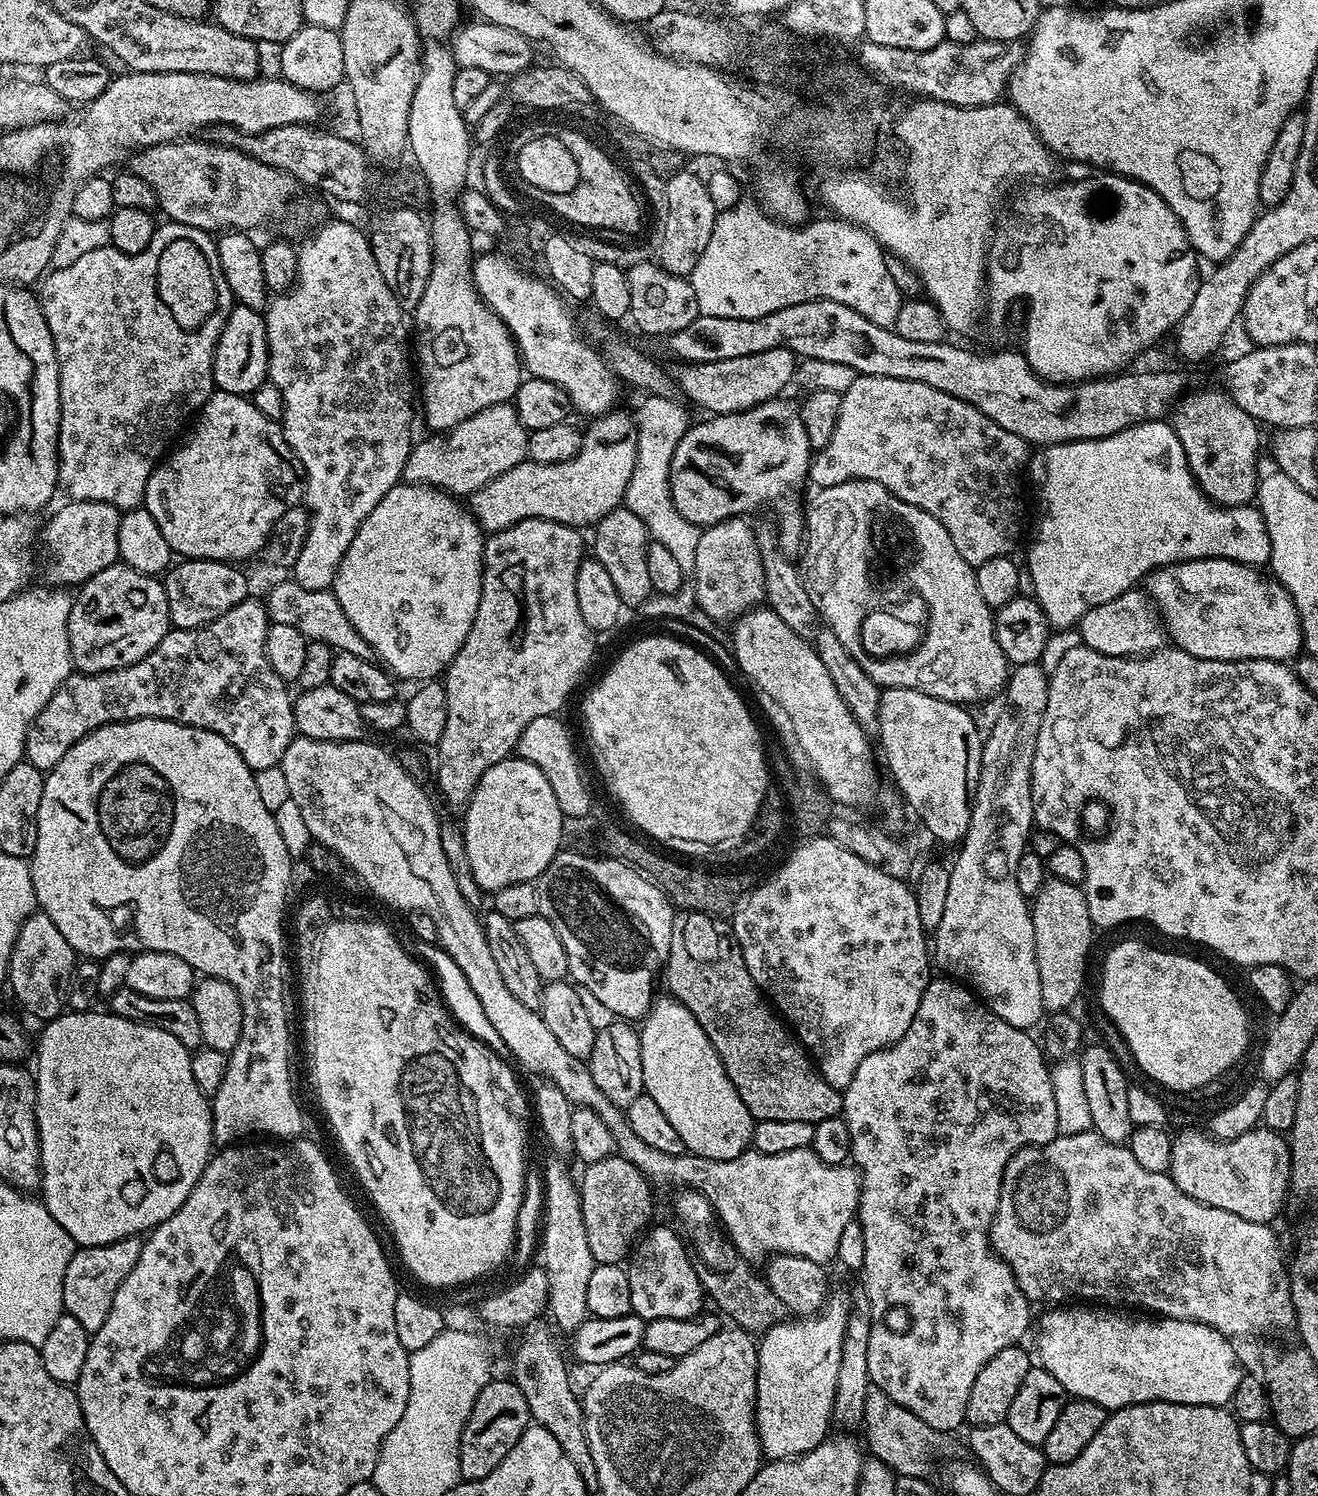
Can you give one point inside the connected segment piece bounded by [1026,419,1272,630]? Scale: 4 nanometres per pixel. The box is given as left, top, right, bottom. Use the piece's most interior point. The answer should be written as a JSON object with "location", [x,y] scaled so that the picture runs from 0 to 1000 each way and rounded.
{"location":[844,341]}

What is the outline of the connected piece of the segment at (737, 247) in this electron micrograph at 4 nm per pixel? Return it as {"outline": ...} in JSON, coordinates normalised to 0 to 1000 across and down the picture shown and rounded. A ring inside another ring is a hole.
{"outline":[[[563,132],[557,138],[543,142],[539,162],[536,162],[536,167],[533,167],[533,172],[530,172],[530,178],[527,178],[524,185],[531,211],[578,213],[581,210],[587,210],[587,207],[596,207],[596,205],[612,201],[629,201],[639,202],[639,205],[645,205],[645,207],[651,207],[651,210],[654,210],[654,213],[660,213],[663,218],[679,220],[681,207],[686,204],[687,199],[683,198],[683,190],[674,177],[675,172],[656,152],[637,146],[616,146],[609,151],[602,151],[589,146],[574,134],[574,136]]]}

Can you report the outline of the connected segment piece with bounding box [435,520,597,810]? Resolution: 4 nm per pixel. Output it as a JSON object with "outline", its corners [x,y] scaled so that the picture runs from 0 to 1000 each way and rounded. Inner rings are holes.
{"outline":[[[397,348],[393,349],[390,352],[387,352],[384,354],[380,356],[374,356],[368,360],[367,362],[367,386],[366,386],[366,400],[363,402],[363,410],[360,410],[360,418],[357,418],[357,424],[354,424],[354,429],[351,429],[351,434],[347,434],[347,437],[345,440],[340,443],[340,449],[336,450],[335,457],[338,461],[338,489],[335,490],[335,493],[332,499],[330,501],[331,503],[331,524],[334,526],[334,529],[337,531],[337,535],[343,540],[347,541],[351,541],[354,538],[355,535],[360,531],[360,528],[363,525],[363,523],[366,520],[366,517],[369,517],[369,515],[372,515],[372,512],[375,512],[378,509],[386,507],[392,502],[392,497],[393,493],[396,491],[396,488],[399,488],[399,485],[402,485],[402,483],[405,483],[405,480],[411,480],[412,479],[421,479],[426,475],[425,473],[430,469],[434,465],[434,462],[437,460],[437,457],[443,452],[443,449],[446,447],[446,443],[449,441],[449,438],[452,436],[452,428],[453,426],[451,424],[450,421],[448,418],[445,418],[445,416],[442,413],[442,408],[439,408],[439,381],[440,380],[440,375],[444,374],[445,372],[445,361],[443,361],[438,354],[433,353],[431,350],[424,350],[420,348]]]}

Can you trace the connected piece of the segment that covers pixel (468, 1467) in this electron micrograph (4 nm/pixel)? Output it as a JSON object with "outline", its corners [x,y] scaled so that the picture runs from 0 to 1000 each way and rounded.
{"outline":[[[374,921],[369,926],[366,926],[366,932],[360,934],[360,943],[357,943],[357,948],[351,956],[349,962],[349,986],[352,989],[369,988],[372,983],[387,972],[390,964],[396,961],[404,947],[399,939],[398,932],[388,921],[379,922]]]}

